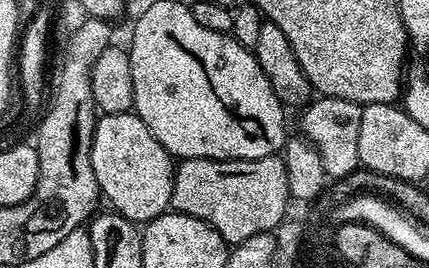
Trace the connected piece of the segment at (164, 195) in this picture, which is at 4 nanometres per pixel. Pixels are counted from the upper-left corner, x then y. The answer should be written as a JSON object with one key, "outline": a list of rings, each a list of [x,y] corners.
{"outline":[[[135,112],[97,117],[90,164],[94,164],[94,177],[103,201],[108,201],[112,205],[109,207],[123,218],[147,224],[171,207],[176,175],[174,159],[158,140],[154,140],[150,128],[146,128]]]}

